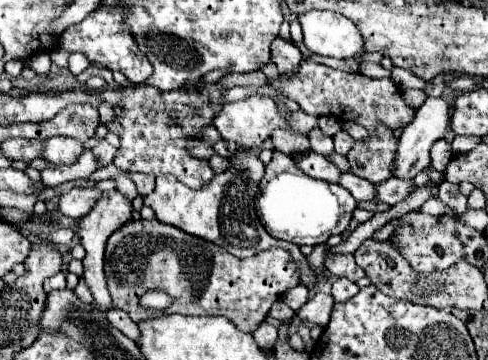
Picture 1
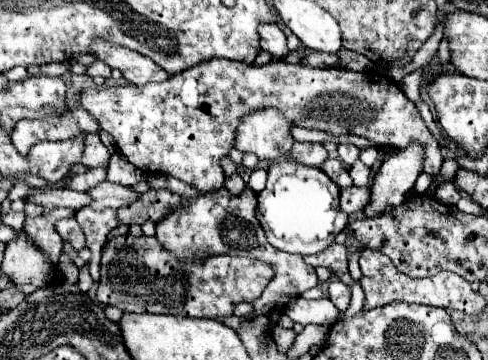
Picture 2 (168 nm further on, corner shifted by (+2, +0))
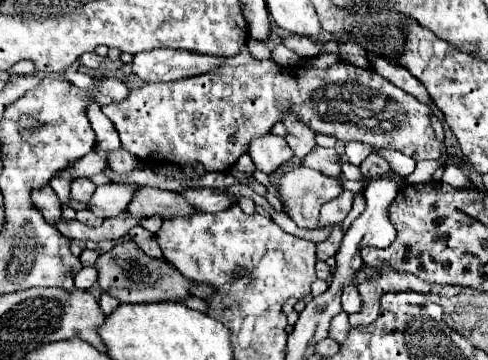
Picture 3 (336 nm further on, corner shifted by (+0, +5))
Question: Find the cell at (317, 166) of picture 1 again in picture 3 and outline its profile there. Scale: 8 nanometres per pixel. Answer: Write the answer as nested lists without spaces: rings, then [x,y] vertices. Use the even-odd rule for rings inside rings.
[[[287,113],[287,117],[283,117],[283,123],[287,127],[285,139],[287,139],[287,143],[293,149],[293,153],[295,153],[297,159],[303,159],[305,153],[311,153],[311,149],[317,147],[315,133],[309,127],[305,127],[295,115]]]

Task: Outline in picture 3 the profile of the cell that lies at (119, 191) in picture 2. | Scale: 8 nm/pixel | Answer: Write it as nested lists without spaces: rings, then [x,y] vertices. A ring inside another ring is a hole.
[[[137,187],[135,199],[127,205],[127,211],[135,217],[151,217],[151,215],[193,215],[195,211],[187,209],[187,203],[173,191],[163,191],[157,187]]]

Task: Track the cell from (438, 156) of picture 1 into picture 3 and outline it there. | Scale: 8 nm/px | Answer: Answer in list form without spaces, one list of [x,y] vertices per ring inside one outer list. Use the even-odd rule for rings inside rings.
[[[246,44],[237,55],[225,57],[221,65],[207,73],[171,83],[145,83],[131,89],[121,103],[103,105],[101,111],[115,125],[121,147],[151,169],[163,165],[177,165],[183,169],[201,165],[209,173],[225,173],[243,153],[247,153],[249,141],[269,133],[277,121],[283,121],[287,111],[301,117],[301,121],[315,133],[325,133],[339,141],[361,141],[375,147],[395,149],[413,157],[415,161],[439,159],[441,155],[441,143],[437,141],[429,123],[431,107],[419,103],[413,95],[395,87],[373,69],[361,69],[345,61],[337,61],[327,69],[281,67],[271,59],[255,59]]]

